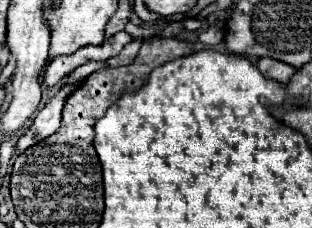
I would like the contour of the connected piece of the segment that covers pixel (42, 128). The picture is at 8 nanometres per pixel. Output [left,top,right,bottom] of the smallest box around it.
[16,84,78,152]

